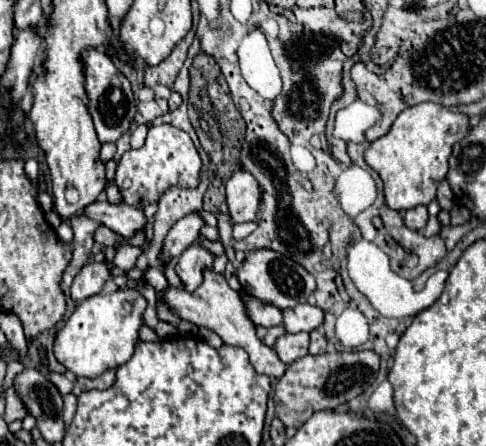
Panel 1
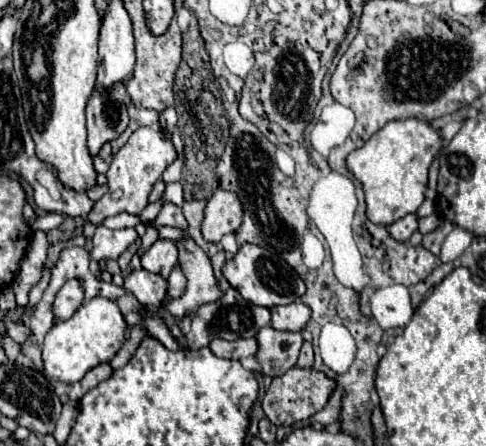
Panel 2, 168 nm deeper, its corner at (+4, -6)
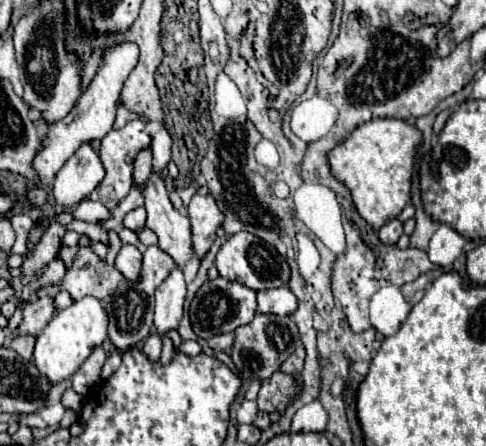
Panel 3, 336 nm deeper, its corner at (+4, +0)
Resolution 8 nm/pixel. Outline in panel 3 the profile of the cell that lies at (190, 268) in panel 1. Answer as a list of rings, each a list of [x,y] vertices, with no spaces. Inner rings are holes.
[[[172,269],[162,285],[156,287],[156,315],[154,327],[156,335],[166,335],[178,329],[182,319],[182,303],[186,297],[186,283],[180,269]]]

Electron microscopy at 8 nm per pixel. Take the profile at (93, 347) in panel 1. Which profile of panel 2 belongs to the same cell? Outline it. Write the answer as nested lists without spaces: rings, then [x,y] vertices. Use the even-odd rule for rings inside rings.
[[[104,297],[90,299],[88,303],[82,303],[80,309],[70,319],[56,321],[54,327],[48,331],[42,347],[44,373],[56,381],[76,383],[92,367],[100,363],[110,363],[112,357],[124,345],[126,333],[128,333],[128,323],[124,323],[124,315],[120,313],[114,301]]]

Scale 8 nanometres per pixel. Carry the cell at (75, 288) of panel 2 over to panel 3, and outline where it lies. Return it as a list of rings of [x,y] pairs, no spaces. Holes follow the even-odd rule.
[[[40,297],[38,301],[30,303],[24,307],[24,319],[20,321],[20,325],[16,329],[12,329],[14,337],[22,337],[22,335],[38,335],[46,323],[52,319],[54,315],[54,297]]]

